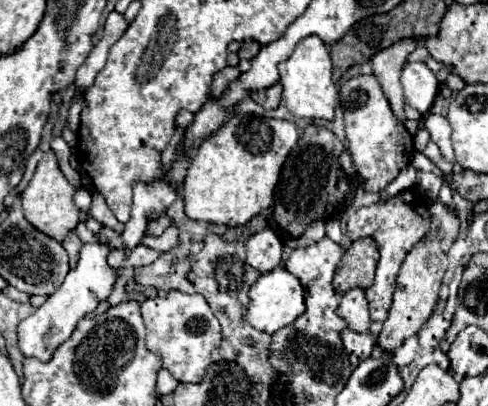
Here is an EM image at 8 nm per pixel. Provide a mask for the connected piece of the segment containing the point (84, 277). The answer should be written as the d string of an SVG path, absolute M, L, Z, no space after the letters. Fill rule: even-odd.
M84 243L78 253L78 263L68 271L64 283L36 309L34 315L24 319L18 325L18 343L20 351L26 357L38 357L40 361L48 361L58 345L66 341L76 329L78 321L96 311L100 301L106 301L118 281L118 269L108 265L108 255L112 247L106 243Z

